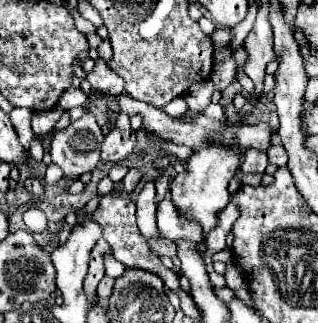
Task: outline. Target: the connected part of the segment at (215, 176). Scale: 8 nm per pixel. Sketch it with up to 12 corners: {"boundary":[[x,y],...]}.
{"boundary":[[206,143],[170,183],[174,205],[208,233],[242,163]]}

